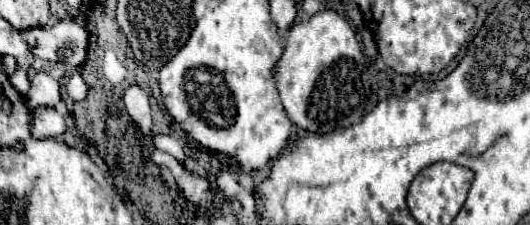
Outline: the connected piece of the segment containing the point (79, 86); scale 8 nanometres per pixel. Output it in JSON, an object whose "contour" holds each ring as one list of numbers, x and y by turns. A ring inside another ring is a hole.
{"contour":[[71,72,71,78,65,82,65,90,73,100,83,100,87,96,87,84,83,82,79,72]]}

